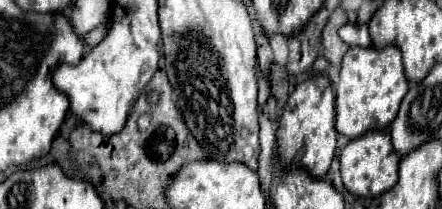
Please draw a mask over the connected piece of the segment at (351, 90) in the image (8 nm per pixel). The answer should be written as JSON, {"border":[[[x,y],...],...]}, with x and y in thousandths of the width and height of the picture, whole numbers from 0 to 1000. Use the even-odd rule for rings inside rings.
{"border":[[[792,220],[778,258],[769,373],[760,402],[760,622],[792,670],[851,612],[851,593],[855,622],[869,622],[896,565],[919,431],[923,383],[914,364],[910,268],[896,220],[864,239]]]}

